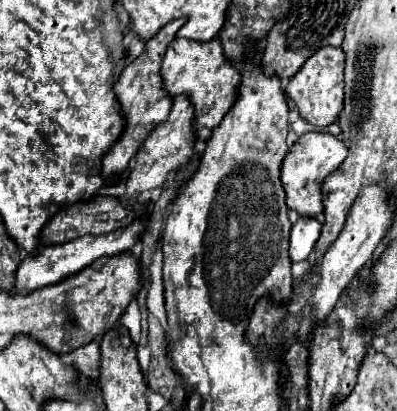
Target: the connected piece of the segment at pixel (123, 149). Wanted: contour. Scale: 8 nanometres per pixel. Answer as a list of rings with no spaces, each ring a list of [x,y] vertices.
[[[176,19],[164,25],[144,47],[144,53],[136,57],[130,65],[124,67],[118,81],[114,83],[114,93],[120,103],[120,113],[124,115],[124,131],[120,139],[108,149],[108,153],[102,159],[102,177],[112,181],[116,175],[122,175],[128,169],[128,163],[132,159],[132,153],[136,153],[136,145],[140,145],[140,137],[152,129],[152,121],[164,121],[168,117],[168,109],[172,107],[172,99],[164,97],[164,89],[160,89],[160,57],[164,55],[164,49],[170,41],[174,41],[176,31],[186,23],[186,19]]]

